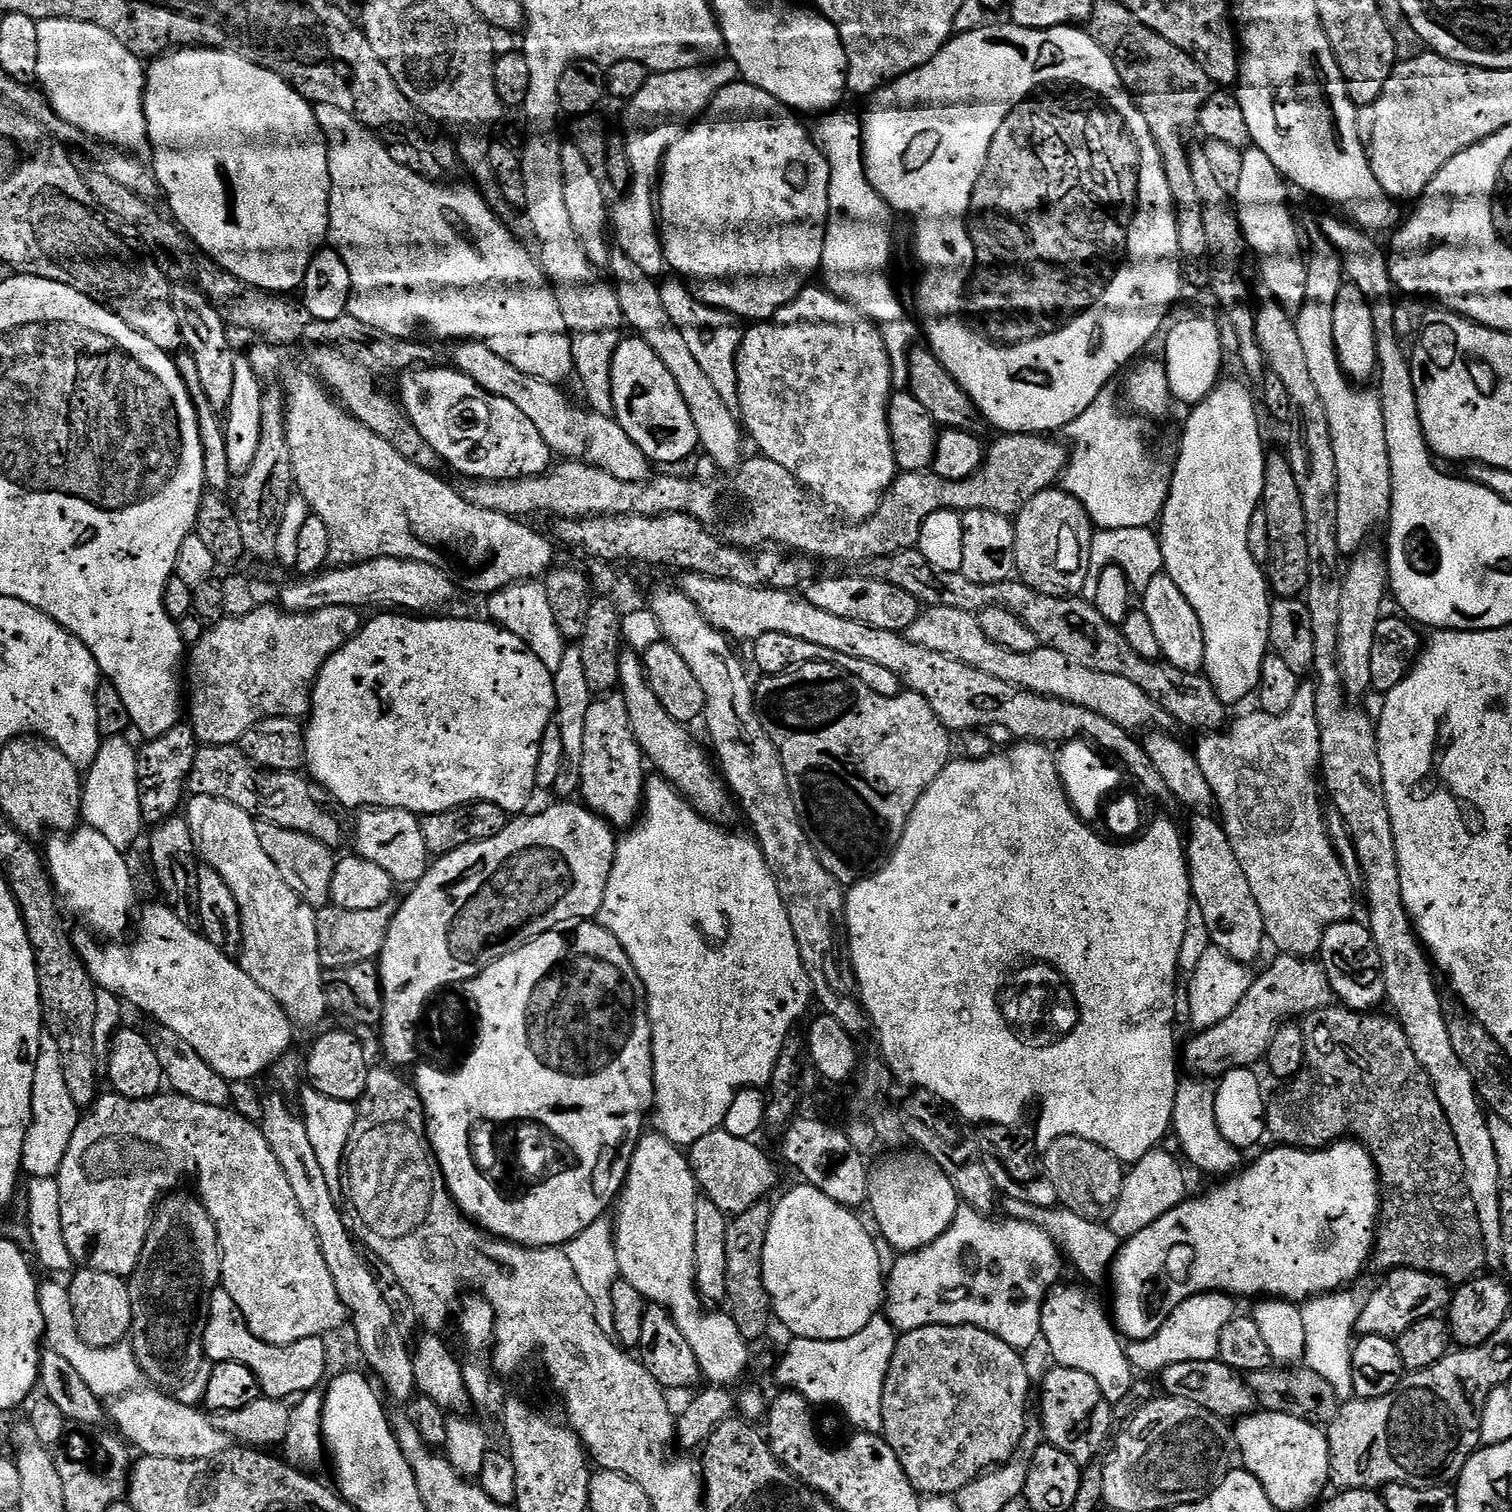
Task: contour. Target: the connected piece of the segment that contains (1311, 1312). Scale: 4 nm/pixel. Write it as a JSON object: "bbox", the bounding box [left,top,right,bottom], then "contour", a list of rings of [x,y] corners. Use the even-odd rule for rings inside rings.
{"bbox":[1302,1291,1360,1402],"contour":[[[1351,1291],[1326,1292],[1322,1296],[1313,1296],[1302,1308],[1303,1325],[1306,1330],[1306,1346],[1303,1363],[1314,1374],[1322,1374],[1326,1382],[1330,1382],[1334,1394],[1341,1402],[1353,1399],[1354,1378],[1352,1377],[1352,1349],[1354,1347],[1354,1333],[1356,1332],[1356,1319],[1360,1316],[1360,1304],[1351,1296]]]}

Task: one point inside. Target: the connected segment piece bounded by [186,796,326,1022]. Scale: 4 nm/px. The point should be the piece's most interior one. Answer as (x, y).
(279, 951)

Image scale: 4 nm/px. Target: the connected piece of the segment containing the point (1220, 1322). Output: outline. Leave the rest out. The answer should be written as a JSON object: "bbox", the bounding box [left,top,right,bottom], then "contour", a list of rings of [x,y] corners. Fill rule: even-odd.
{"bbox":[1127,1292,1237,1374],"contour":[[[1205,1292],[1202,1296],[1194,1296],[1182,1302],[1170,1314],[1170,1318],[1148,1340],[1132,1342],[1127,1345],[1128,1360],[1133,1369],[1140,1374],[1159,1374],[1164,1367],[1174,1362],[1202,1362],[1219,1357],[1218,1338],[1222,1338],[1222,1330],[1226,1322],[1237,1315],[1237,1301],[1227,1292]]]}

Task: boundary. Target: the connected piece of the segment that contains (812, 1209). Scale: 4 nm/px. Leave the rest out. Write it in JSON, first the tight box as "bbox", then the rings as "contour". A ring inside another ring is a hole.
{"bbox":[762,1182,886,1340],"contour":[[[800,1182],[797,1188],[792,1188],[780,1201],[775,1201],[770,1218],[770,1230],[766,1230],[766,1246],[762,1250],[762,1274],[768,1296],[772,1300],[772,1311],[777,1321],[781,1320],[793,1333],[793,1337],[801,1340],[841,1340],[858,1334],[858,1330],[866,1330],[866,1326],[881,1311],[886,1299],[886,1277],[878,1266],[878,1253],[875,1249],[873,1233],[864,1229],[864,1224],[859,1220],[857,1213],[850,1208],[843,1208],[834,1202],[822,1190],[818,1190],[810,1183]]]}

